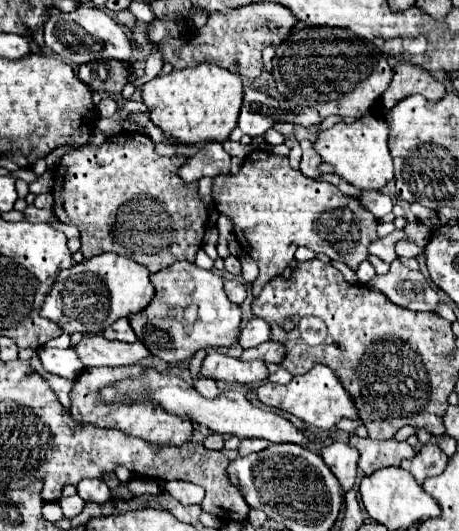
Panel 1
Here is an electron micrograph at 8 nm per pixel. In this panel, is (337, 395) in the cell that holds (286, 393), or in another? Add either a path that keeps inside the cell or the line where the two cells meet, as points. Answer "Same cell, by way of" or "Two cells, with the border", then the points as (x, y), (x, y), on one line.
Same cell, by way of (312, 392)

